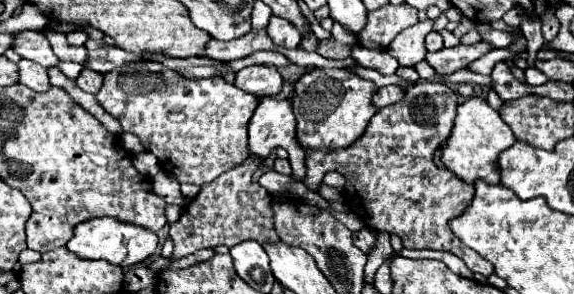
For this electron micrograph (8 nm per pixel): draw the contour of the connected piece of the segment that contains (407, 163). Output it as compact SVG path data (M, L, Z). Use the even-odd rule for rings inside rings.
M417 82L405 88L405 96L371 118L363 136L349 148L335 152L307 152L307 178L303 180L311 190L317 190L325 172L335 170L345 176L345 202L365 226L377 232L397 234L407 248L415 250L447 250L459 256L471 272L483 276L493 274L493 266L485 262L475 250L461 246L459 238L449 230L449 220L461 214L473 198L473 186L461 182L453 172L441 170L433 164L433 154L449 136L453 114L457 108L457 94L443 82Z

